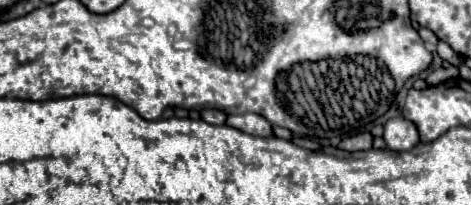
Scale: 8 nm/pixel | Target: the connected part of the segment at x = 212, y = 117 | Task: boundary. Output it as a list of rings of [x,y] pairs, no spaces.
[[[208,108],[208,110],[202,110],[202,118],[204,118],[208,124],[224,124],[228,116],[226,116],[222,110]]]

